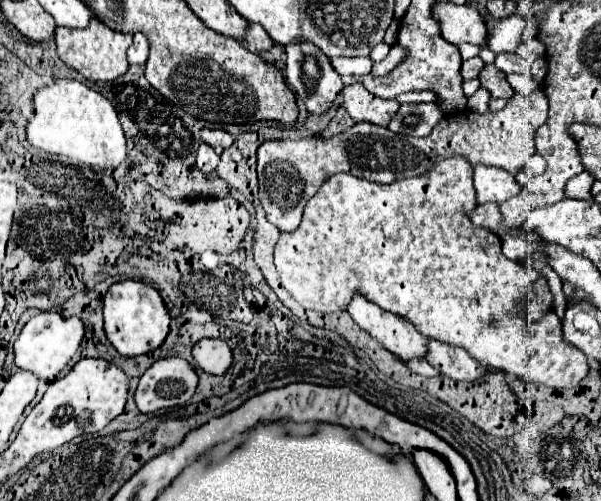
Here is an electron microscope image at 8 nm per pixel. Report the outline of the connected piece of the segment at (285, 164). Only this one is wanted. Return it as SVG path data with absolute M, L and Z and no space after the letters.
M536 91L532 95L516 93L506 107L496 113L488 111L482 115L468 111L468 115L444 115L432 133L422 139L396 135L386 127L370 123L356 123L332 139L306 137L296 141L266 141L258 149L260 203L266 211L266 219L272 225L284 233L292 233L300 225L308 199L320 189L324 179L332 177L334 173L350 173L376 183L392 183L404 177L418 177L440 159L462 155L472 165L484 163L516 175L536 153L536 129L546 121L548 101L544 91Z

